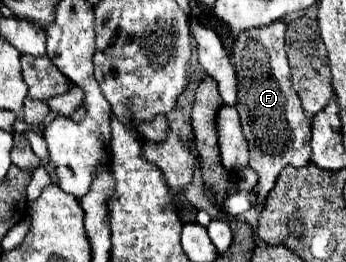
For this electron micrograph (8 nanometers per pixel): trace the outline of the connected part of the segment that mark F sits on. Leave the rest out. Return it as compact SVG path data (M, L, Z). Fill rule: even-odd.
M274 21L266 27L242 31L234 43L234 67L238 75L238 113L242 131L250 145L250 167L260 175L258 201L264 203L280 171L288 165L304 167L310 161L310 119L292 89L290 69L284 47L286 21Z

